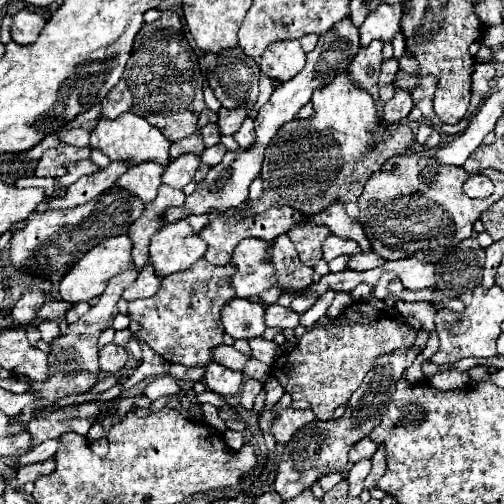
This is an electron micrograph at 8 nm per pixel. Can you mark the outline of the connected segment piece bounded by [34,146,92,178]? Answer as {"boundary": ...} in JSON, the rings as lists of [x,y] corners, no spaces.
{"boundary":[[[86,146],[86,148],[64,148],[62,152],[58,152],[56,148],[52,150],[46,150],[44,156],[38,160],[38,166],[34,170],[34,176],[64,176],[64,164],[68,160],[78,160],[78,158],[90,158],[90,152],[92,148]]]}

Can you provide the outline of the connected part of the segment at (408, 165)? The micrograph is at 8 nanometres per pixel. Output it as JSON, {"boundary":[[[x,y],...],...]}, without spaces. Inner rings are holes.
{"boundary":[[[410,154],[390,158],[384,168],[368,180],[358,198],[358,222],[364,226],[374,252],[386,260],[414,256],[418,260],[438,262],[444,252],[458,246],[460,240],[470,238],[472,224],[494,202],[468,198],[462,192],[468,176],[464,168],[444,168],[424,156]]]}

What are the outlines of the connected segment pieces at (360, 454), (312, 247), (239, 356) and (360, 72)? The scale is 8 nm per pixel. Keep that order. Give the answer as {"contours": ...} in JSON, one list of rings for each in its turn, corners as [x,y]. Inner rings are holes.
{"contours":[[[[362,438],[360,442],[356,442],[352,448],[350,448],[350,462],[360,462],[362,458],[372,458],[376,452],[376,444],[370,440],[370,438]]],[[[300,224],[300,228],[292,228],[288,238],[294,242],[300,260],[306,266],[314,266],[320,260],[320,244],[326,236],[330,236],[328,228],[316,228],[316,224]]],[[[222,344],[220,348],[214,348],[214,358],[218,364],[232,368],[232,370],[240,370],[240,372],[242,372],[244,364],[248,362],[248,356],[238,352],[234,346],[226,346],[226,344]]],[[[372,40],[368,46],[362,46],[358,50],[358,54],[354,56],[352,64],[350,64],[350,76],[352,80],[356,80],[356,84],[360,84],[360,88],[364,88],[368,94],[374,96],[374,100],[380,98],[378,94],[378,74],[380,74],[380,66],[382,66],[382,40]]]]}

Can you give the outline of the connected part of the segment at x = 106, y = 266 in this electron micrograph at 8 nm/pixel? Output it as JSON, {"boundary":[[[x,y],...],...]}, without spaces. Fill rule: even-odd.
{"boundary":[[[126,234],[108,238],[104,242],[100,242],[98,246],[94,246],[90,252],[84,254],[84,258],[64,276],[64,280],[60,282],[60,296],[66,302],[86,302],[92,300],[94,296],[100,296],[106,290],[106,284],[112,276],[122,274],[126,270],[132,270],[132,240]]]}

